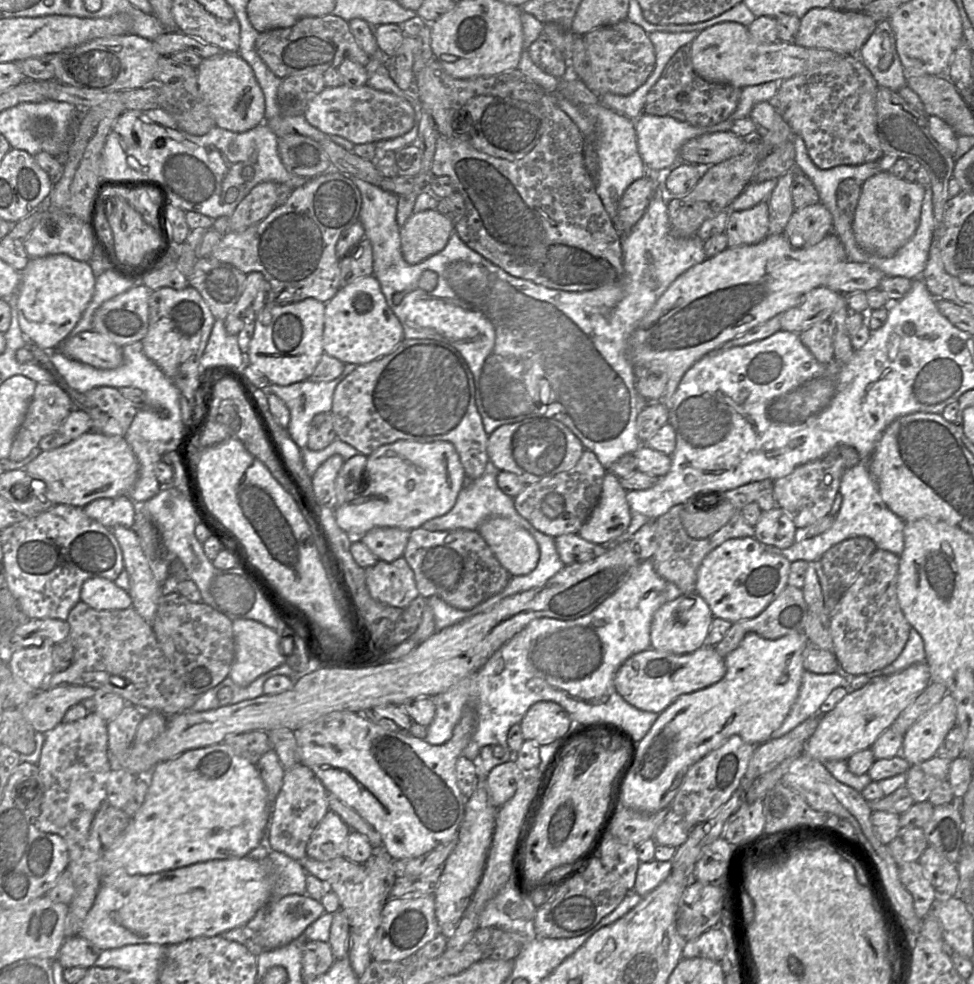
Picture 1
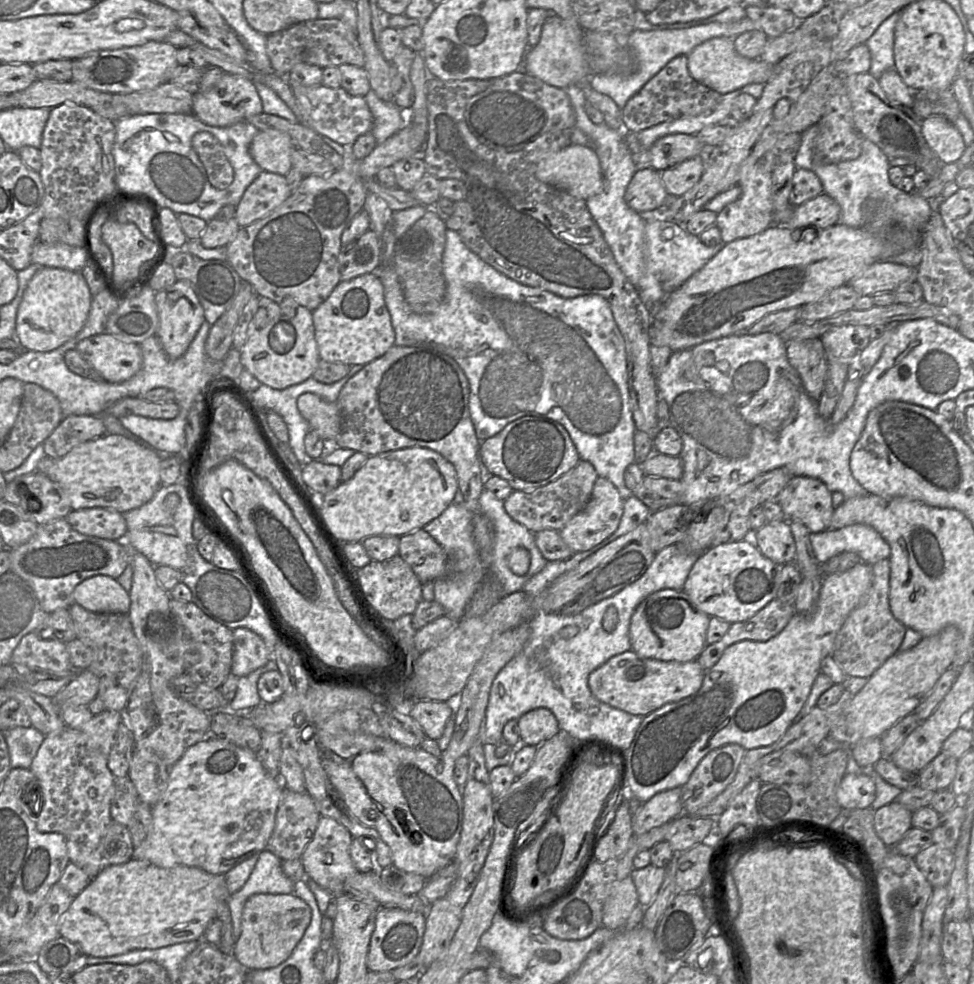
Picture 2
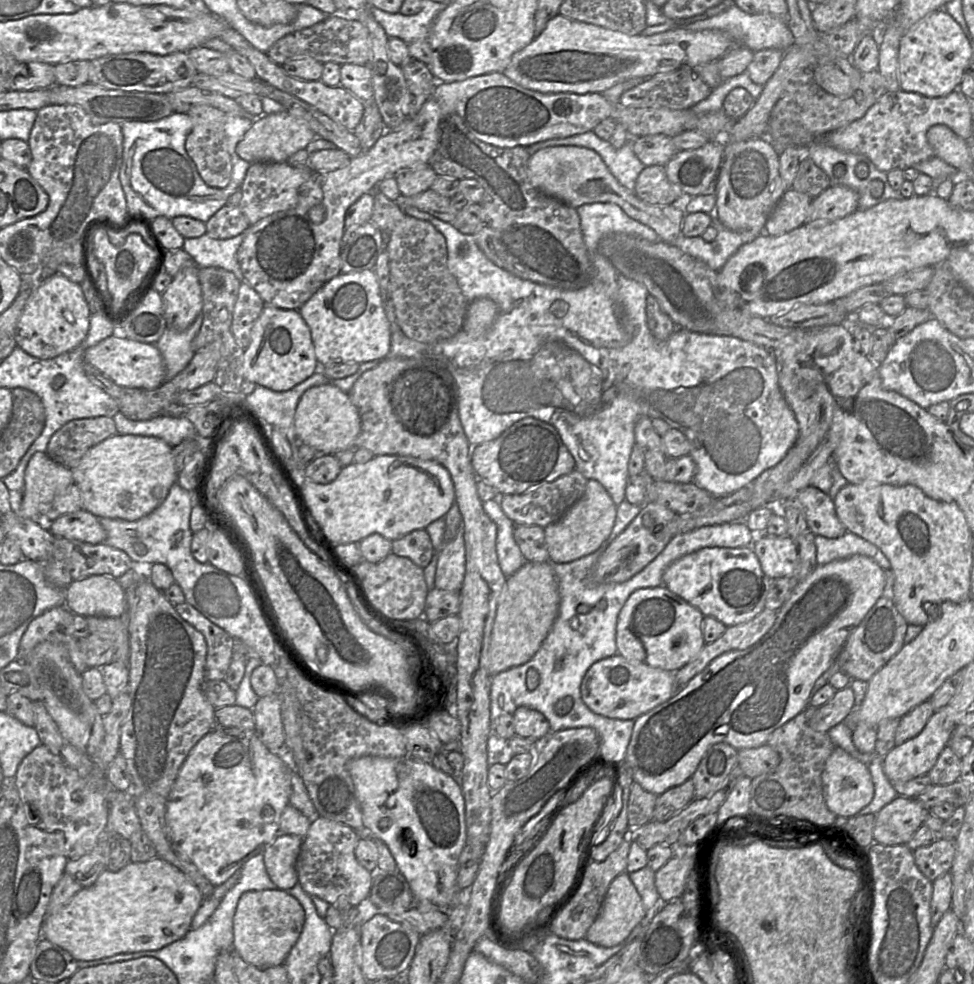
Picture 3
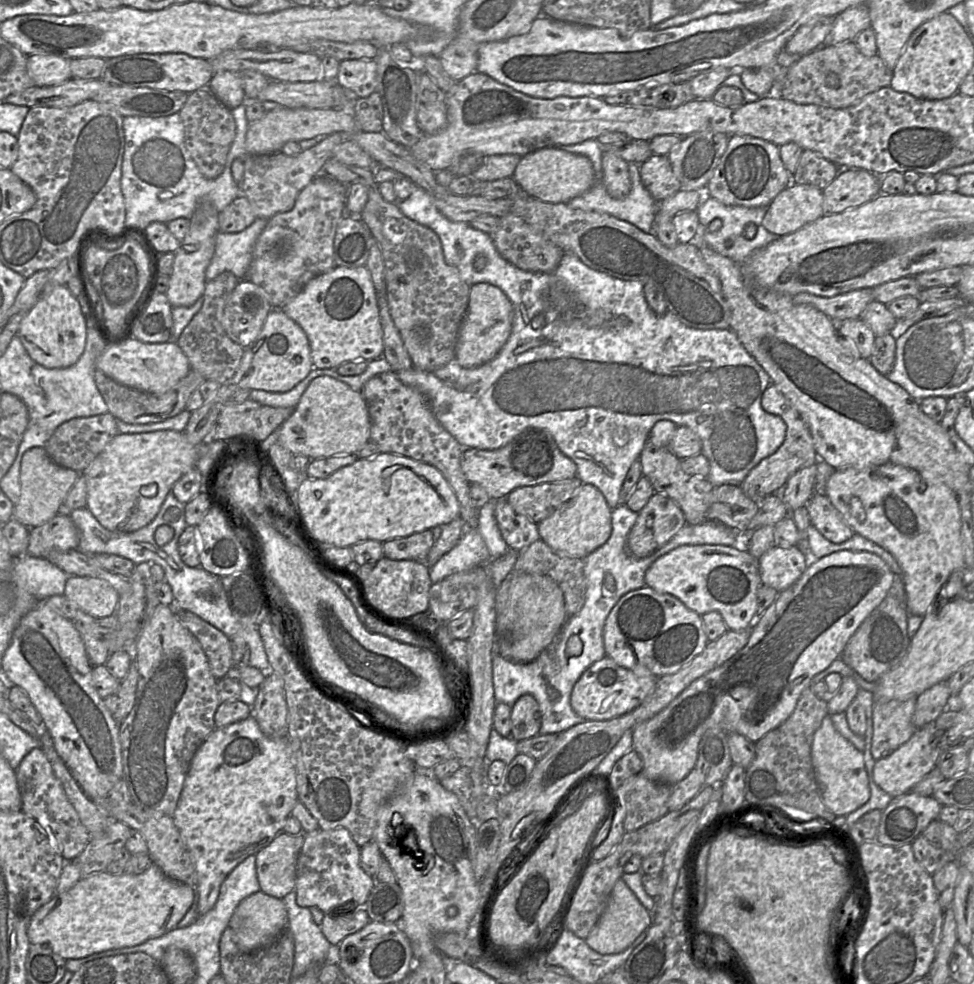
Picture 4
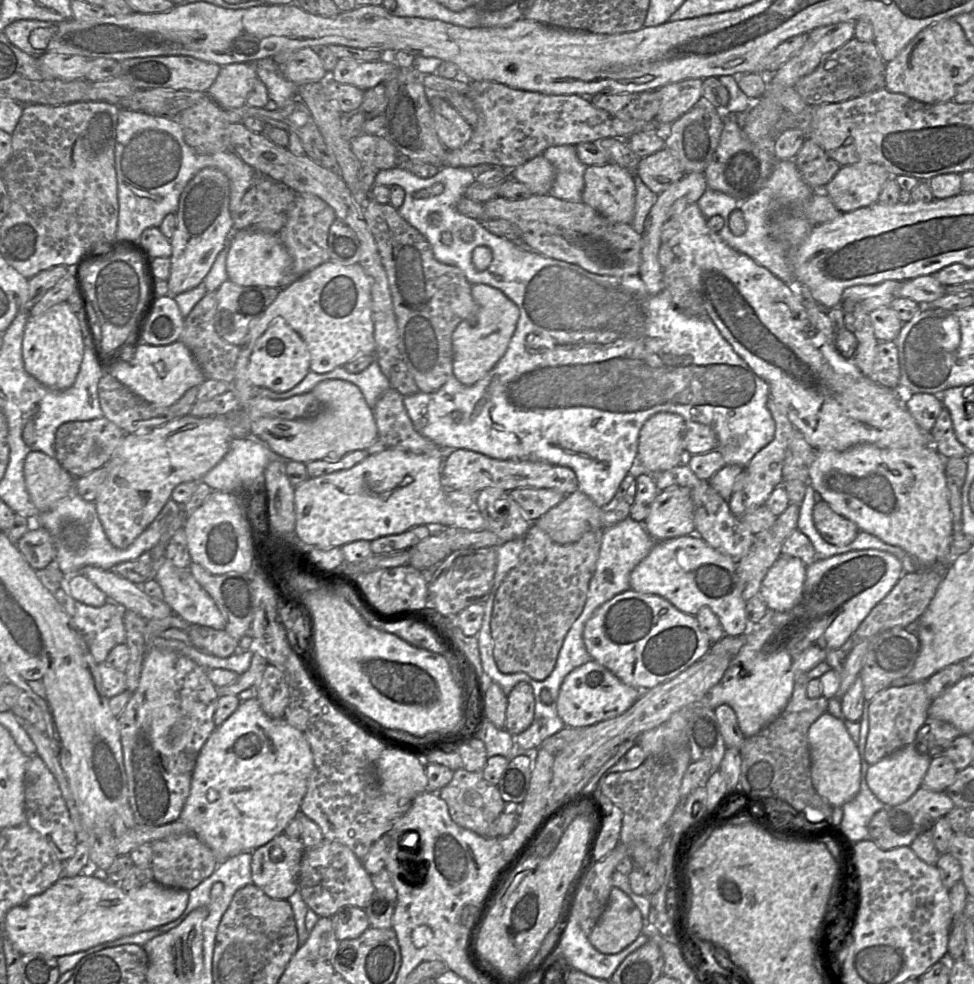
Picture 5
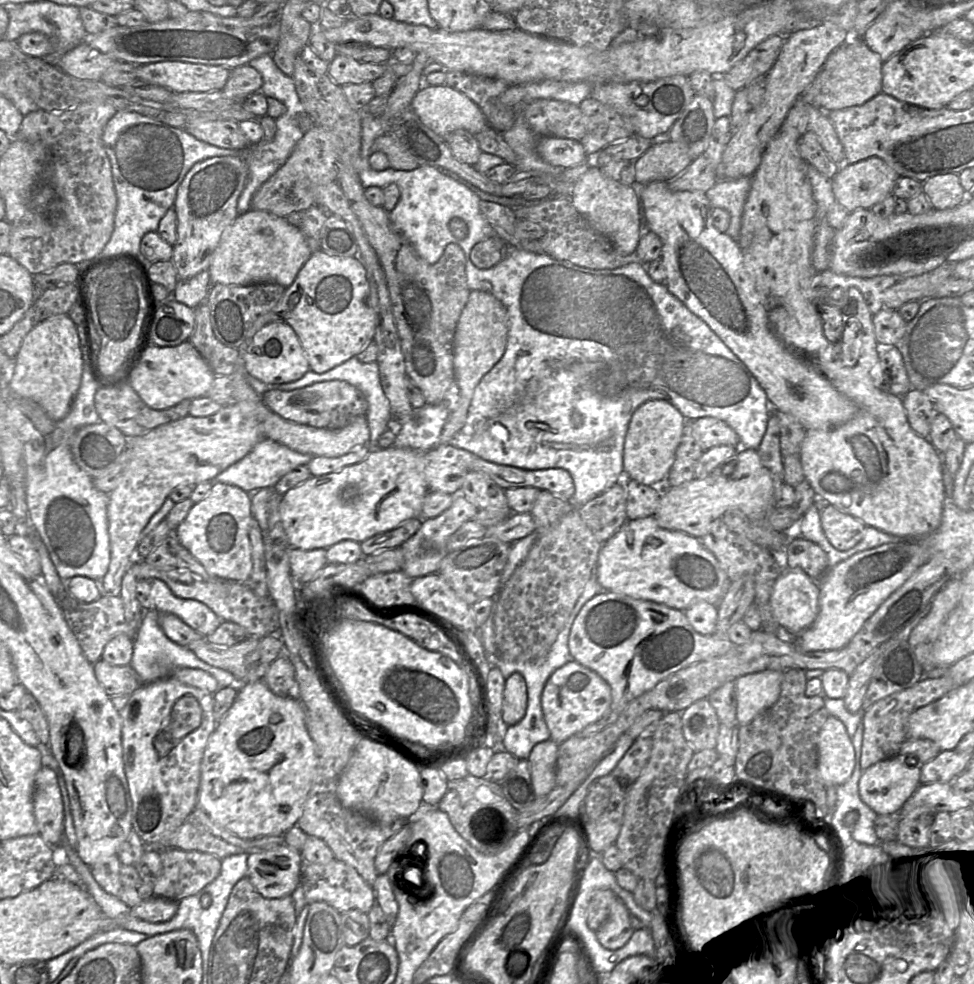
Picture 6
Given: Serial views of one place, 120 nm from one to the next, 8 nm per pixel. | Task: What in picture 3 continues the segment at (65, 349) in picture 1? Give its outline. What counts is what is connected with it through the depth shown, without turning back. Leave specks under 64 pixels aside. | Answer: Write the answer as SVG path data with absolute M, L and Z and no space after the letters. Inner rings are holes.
M117 327L112 336L85 351L84 361L121 387L154 390L165 382L165 365L156 345L126 338L117 332Z

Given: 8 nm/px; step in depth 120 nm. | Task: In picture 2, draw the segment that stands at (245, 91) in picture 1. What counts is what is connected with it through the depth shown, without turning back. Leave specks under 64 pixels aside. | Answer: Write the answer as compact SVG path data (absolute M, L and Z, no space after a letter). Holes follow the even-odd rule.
M216 66L206 67L199 90L193 94L192 113L203 123L227 127L263 112L262 100L253 81L223 71Z

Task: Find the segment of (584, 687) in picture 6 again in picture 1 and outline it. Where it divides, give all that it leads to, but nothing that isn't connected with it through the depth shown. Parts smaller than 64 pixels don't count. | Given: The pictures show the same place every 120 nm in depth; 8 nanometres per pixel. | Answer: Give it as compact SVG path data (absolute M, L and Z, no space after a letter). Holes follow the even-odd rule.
M711 646L677 655L649 648L629 657L618 669L614 685L623 699L635 708L660 714L679 696L704 689L726 674L724 658Z

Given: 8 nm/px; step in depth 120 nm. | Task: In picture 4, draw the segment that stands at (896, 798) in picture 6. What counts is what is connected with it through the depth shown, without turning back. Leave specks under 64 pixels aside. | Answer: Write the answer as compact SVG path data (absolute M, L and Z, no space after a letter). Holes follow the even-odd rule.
M935 721L918 729L914 735L895 751L875 762L873 778L875 783L887 794L897 797L910 792L913 787L923 780L937 765L941 751L931 745L935 732Z

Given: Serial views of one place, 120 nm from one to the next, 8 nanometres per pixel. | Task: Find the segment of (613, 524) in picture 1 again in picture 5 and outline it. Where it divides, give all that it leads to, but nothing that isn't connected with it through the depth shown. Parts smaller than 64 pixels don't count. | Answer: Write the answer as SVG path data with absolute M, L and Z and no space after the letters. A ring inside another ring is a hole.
M578 489L532 523L558 544L577 542L590 529L603 528L600 507Z

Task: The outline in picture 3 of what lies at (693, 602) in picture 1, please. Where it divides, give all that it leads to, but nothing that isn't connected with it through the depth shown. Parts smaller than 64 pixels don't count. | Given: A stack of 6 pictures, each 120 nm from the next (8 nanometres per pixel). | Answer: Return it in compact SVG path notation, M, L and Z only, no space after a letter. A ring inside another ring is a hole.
M665 586L635 590L619 612L616 623L617 654L628 661L675 672L691 661L705 645L704 615Z

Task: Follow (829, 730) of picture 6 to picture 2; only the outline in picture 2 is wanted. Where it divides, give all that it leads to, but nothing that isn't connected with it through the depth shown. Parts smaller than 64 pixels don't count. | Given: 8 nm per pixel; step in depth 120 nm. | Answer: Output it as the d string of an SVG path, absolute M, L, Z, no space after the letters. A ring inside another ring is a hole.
M846 773L837 789L837 800L843 811L871 807L876 786L867 774Z

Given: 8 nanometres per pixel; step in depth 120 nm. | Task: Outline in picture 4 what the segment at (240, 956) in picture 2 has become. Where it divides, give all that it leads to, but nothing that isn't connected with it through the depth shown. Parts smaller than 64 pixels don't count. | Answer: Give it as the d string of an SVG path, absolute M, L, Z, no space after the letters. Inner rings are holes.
M259 891L239 904L229 926L243 951L258 951L269 947L287 929L287 909L283 900Z

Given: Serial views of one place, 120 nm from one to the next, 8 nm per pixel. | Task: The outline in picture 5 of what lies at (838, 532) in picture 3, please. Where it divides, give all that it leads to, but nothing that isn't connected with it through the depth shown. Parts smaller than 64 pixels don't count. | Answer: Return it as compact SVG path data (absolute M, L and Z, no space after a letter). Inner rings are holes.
M823 500L815 503L813 521L822 538L835 546L850 544L860 531L854 522L835 512Z

